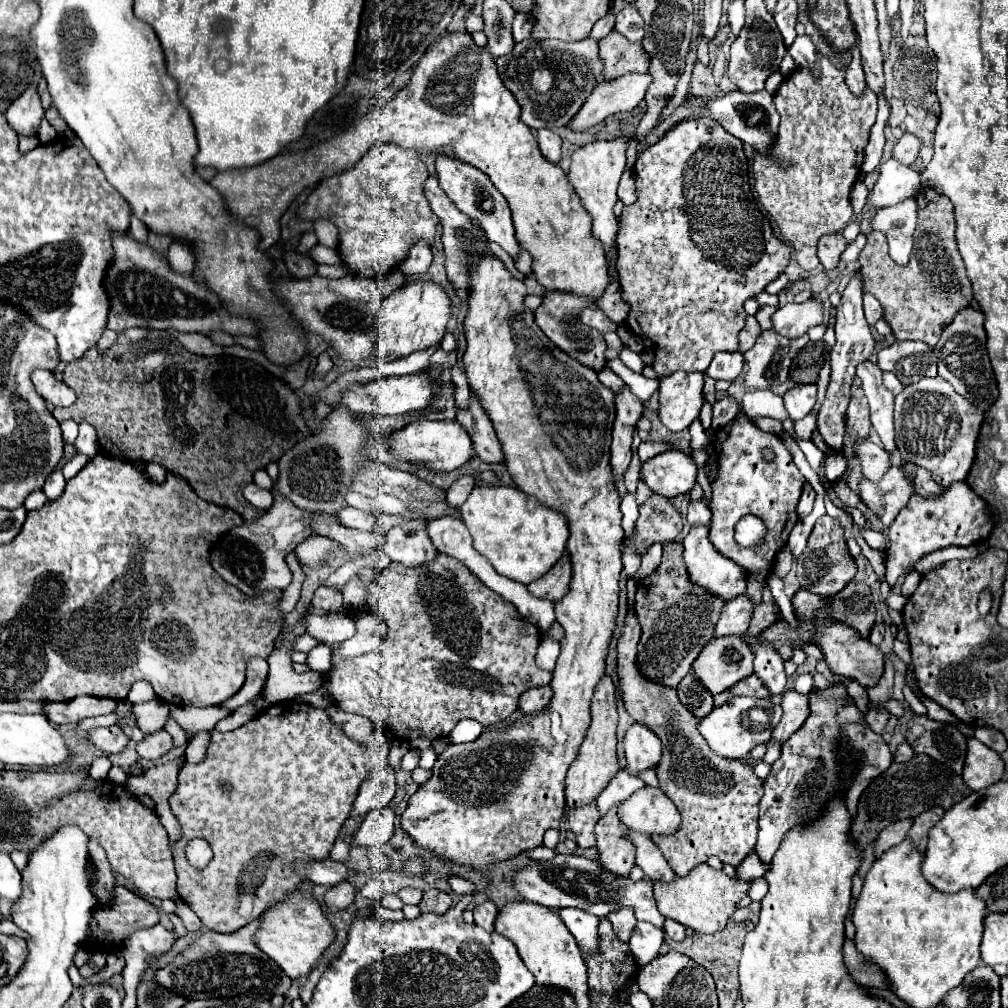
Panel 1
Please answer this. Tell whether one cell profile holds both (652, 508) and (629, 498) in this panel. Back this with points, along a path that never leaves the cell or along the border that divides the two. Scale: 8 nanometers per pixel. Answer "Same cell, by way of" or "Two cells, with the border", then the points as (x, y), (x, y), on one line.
Two cells, with the border (626, 536), (631, 535), (631, 533), (634, 531), (634, 526), (636, 525), (636, 520), (639, 516), (639, 505)

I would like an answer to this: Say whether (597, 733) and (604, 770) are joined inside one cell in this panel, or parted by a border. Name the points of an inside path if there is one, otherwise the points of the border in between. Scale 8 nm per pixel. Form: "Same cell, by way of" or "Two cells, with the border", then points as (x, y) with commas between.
Same cell, by way of (599, 752)

